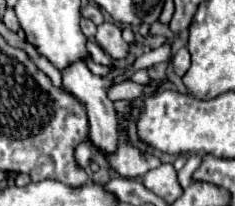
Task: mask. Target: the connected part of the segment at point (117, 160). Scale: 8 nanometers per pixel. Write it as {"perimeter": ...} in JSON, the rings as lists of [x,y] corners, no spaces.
{"perimeter":[[[115,102],[115,110],[121,114],[121,122],[119,122],[119,148],[115,154],[107,156],[109,166],[121,174],[123,178],[137,178],[147,174],[149,170],[161,166],[161,160],[155,158],[153,154],[147,152],[139,152],[137,148],[127,144],[127,134],[125,134],[125,114],[129,110],[129,102]]]}

